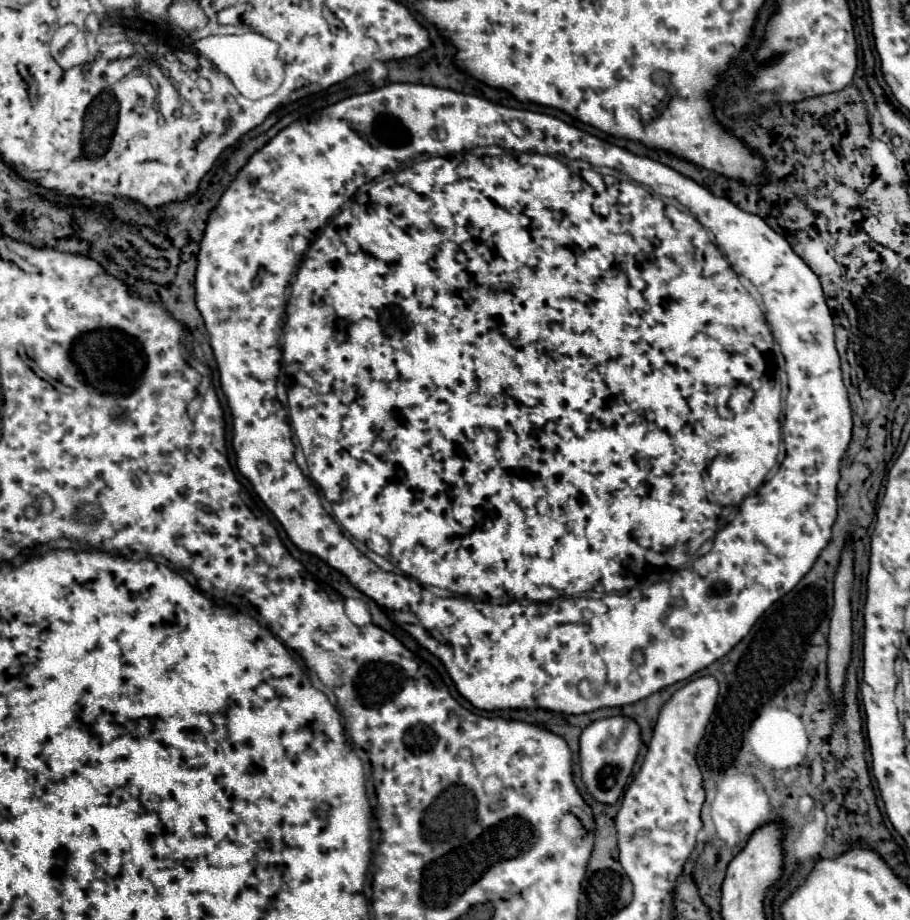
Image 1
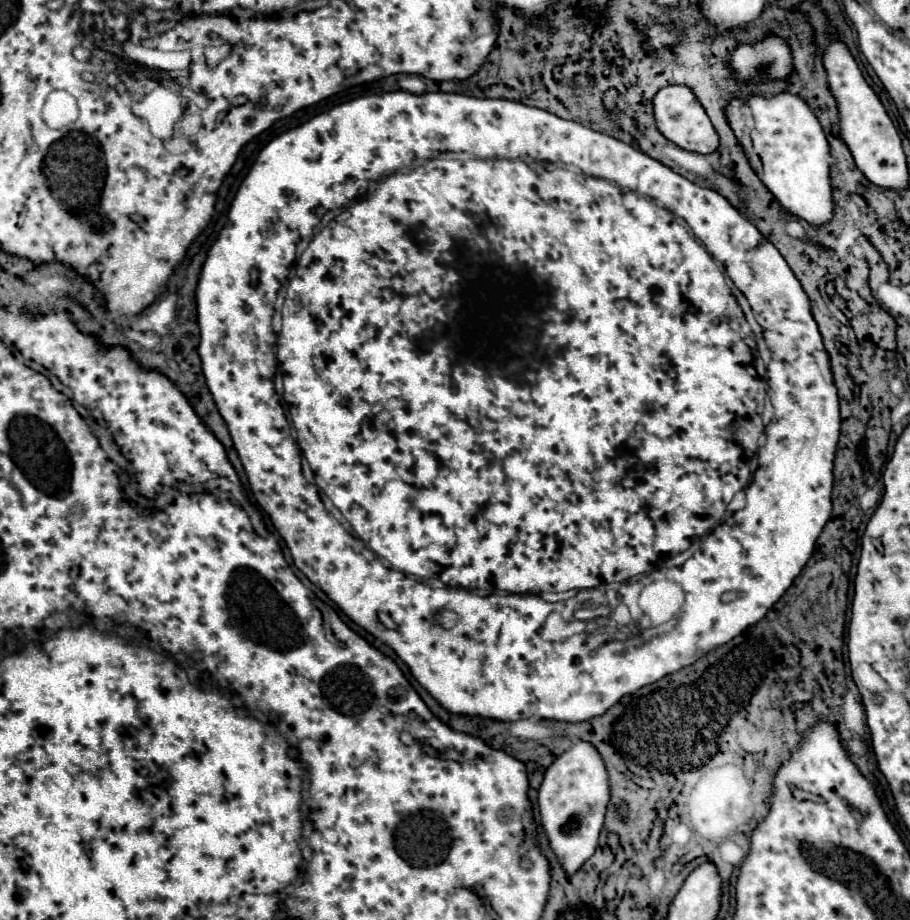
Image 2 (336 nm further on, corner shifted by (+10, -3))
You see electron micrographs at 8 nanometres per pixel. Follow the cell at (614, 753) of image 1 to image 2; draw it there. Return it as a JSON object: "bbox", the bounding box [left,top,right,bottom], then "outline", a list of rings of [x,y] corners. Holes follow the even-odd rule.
{"bbox":[539,740,611,874],"outline":[[[577,740],[547,768],[539,788],[539,812],[551,848],[567,874],[577,872],[595,852],[609,796],[611,790],[605,762],[591,742]]]}

